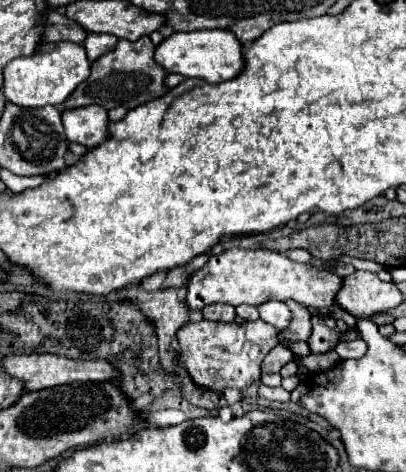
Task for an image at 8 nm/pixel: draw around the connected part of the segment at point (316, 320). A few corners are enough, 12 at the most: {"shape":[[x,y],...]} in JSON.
{"shape":[[312,316],[312,352],[336,348],[340,330],[334,318]]}

